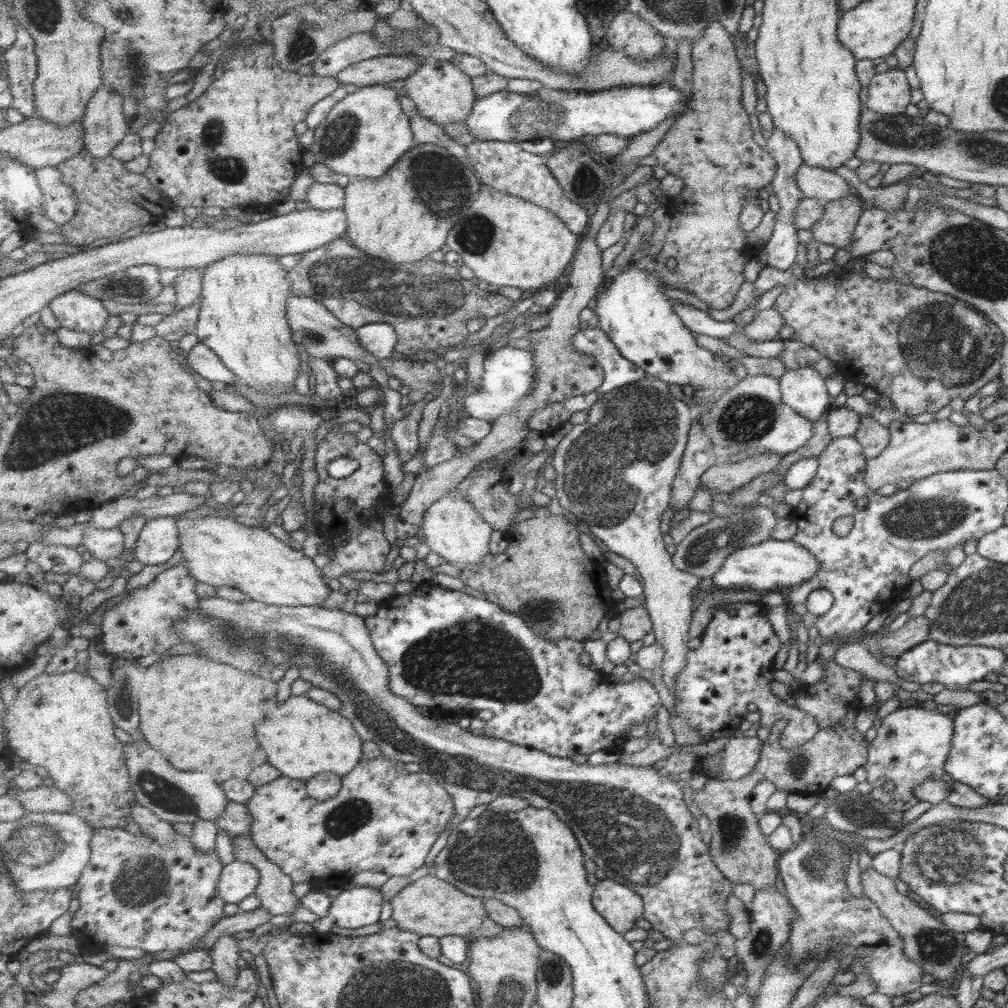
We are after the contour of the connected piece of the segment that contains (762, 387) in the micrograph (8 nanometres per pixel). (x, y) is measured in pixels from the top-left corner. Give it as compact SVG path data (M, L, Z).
M767 374L747 375L734 388L724 393L701 418L711 443L722 446L728 454L769 450L774 453L797 451L813 434L813 422L804 419L784 404L778 378Z

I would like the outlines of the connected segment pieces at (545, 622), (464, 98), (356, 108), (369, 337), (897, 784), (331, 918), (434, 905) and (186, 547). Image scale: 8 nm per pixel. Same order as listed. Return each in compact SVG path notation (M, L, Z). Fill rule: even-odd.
M548 505L536 506L530 520L517 524L512 541L506 551L490 554L478 564L469 564L462 568L461 580L478 591L482 590L487 598L501 604L510 612L519 614L528 624L548 640L555 641L568 637L581 641L590 640L590 636L600 628L604 618L616 618L622 614L616 598L612 598L612 588L606 578L606 570L596 568L596 564L586 556L580 543L580 530L568 521L564 515L556 515Z
M451 60L425 61L417 74L406 80L405 91L417 102L422 115L443 127L454 122L466 123L479 99L473 76L463 72Z
M388 84L361 87L355 93L350 93L342 102L338 103L330 116L315 131L315 142L310 150L306 150L309 160L328 166L352 177L380 178L387 174L392 167L418 144L411 116L404 110L401 103L401 91Z
M372 323L357 329L359 338L376 360L390 360L399 346L399 332L388 323Z
M920 707L900 708L882 719L878 735L869 743L864 770L867 781L872 785L872 798L883 802L891 809L904 812L918 804L913 793L915 786L928 779L942 779L946 776L944 764L952 748L954 722L940 712ZM892 781L894 789L884 791L884 782Z
M370 886L344 887L344 890L333 899L330 914L314 923L320 932L331 931L334 926L340 928L364 928L378 924L382 918L382 908L387 898L381 888Z
M428 874L404 887L391 901L392 918L401 929L418 932L421 936L458 935L471 938L476 929L481 929L489 916L485 899L460 890L455 884Z
M211 513L202 518L179 518L181 530L181 550L183 558L189 562L187 568L200 581L214 587L232 586L242 589L250 599L280 606L322 606L328 600L330 586L324 581L324 569L316 566L314 559L306 556L304 551L288 546L280 538L262 526L246 526L236 522L234 517L223 517Z

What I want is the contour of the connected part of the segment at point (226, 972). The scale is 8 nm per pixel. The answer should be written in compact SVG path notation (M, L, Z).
M234 934L223 936L213 948L214 957L213 971L217 973L218 980L225 982L228 987L235 987L239 982L241 968L238 966L240 955L240 943Z

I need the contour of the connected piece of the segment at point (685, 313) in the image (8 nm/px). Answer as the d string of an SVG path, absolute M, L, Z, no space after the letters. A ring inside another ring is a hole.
M678 300L674 301L676 312L683 318L684 324L687 324L698 334L726 339L728 336L732 336L734 330L740 329L733 320L718 321L696 306L684 304Z

